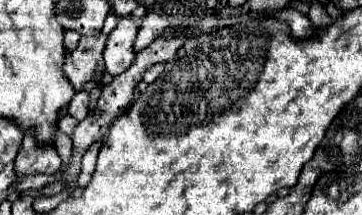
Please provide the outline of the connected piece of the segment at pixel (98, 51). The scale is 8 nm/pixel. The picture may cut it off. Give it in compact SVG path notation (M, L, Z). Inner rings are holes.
M102 33L94 37L82 37L78 47L66 57L64 71L76 91L80 91L84 83L92 81L92 75L96 71L104 73L104 61L102 61L104 43L106 43L106 35Z

